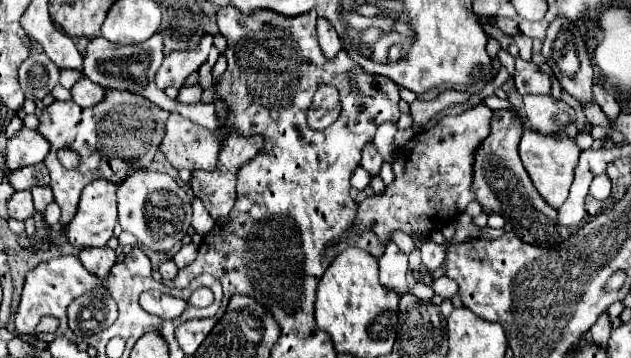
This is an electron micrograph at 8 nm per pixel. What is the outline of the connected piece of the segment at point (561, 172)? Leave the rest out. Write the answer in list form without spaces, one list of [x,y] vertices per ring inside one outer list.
[[[524,129],[524,135],[520,139],[522,163],[524,163],[526,171],[528,171],[534,187],[538,189],[538,193],[554,209],[558,209],[566,201],[566,197],[568,197],[570,185],[574,181],[574,169],[576,169],[576,163],[578,163],[578,155],[580,155],[580,149],[574,143],[574,139],[542,137],[538,133],[532,133],[530,129]]]

